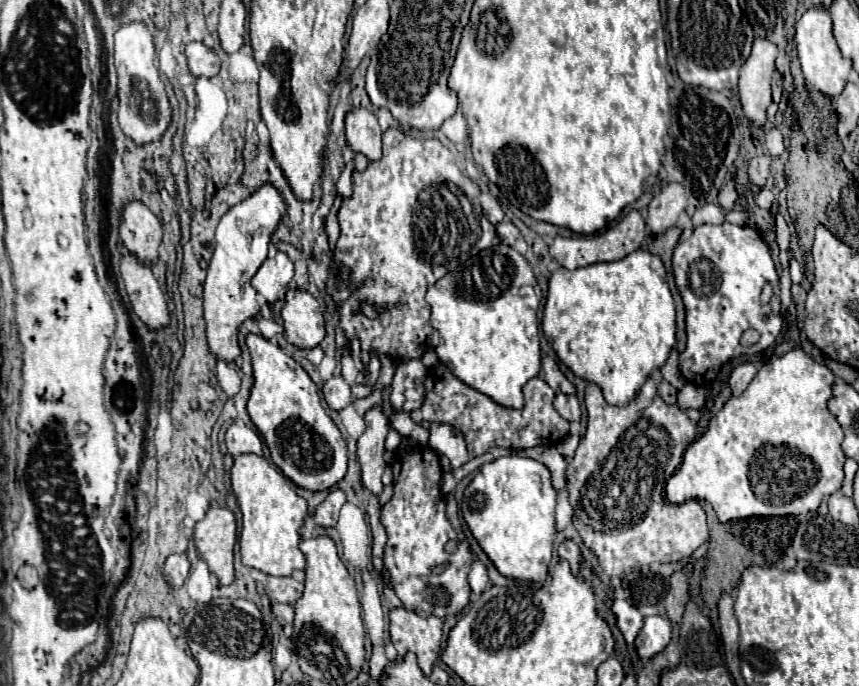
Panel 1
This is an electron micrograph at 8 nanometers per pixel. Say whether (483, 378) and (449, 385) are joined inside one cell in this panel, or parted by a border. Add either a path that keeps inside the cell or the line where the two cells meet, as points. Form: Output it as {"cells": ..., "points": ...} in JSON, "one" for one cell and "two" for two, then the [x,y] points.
{"cells":"two","points":[[440,362],[446,365],[455,377],[461,379],[463,383],[467,383],[469,387],[473,387],[473,389],[488,395],[495,403],[510,408]]}

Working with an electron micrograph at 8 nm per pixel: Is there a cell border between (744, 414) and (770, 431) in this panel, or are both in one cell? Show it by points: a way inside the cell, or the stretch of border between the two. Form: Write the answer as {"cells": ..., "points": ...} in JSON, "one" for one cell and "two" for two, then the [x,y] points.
{"cells":"one","points":[[754,426]]}

